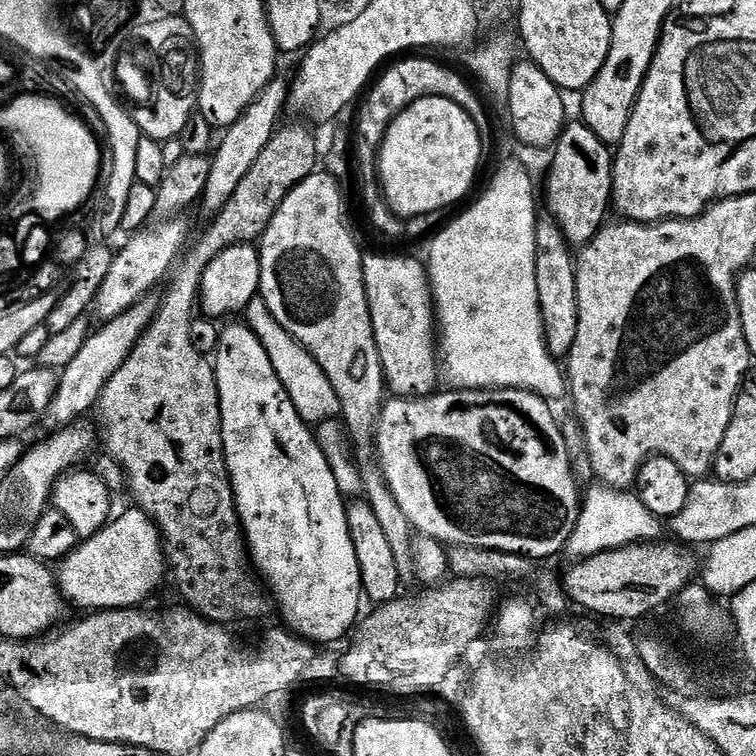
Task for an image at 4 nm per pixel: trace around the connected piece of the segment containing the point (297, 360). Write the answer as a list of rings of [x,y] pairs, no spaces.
[[[255,298],[248,304],[246,323],[254,330],[262,346],[266,346],[275,373],[278,374],[283,388],[294,402],[295,409],[298,410],[305,423],[319,424],[329,418],[339,417],[341,400],[335,393],[334,386],[330,385],[330,380],[326,378],[325,371],[318,365],[315,358],[270,314],[264,300]]]

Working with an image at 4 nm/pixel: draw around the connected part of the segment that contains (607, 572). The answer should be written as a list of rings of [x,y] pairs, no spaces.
[[[641,542],[624,545],[613,551],[599,552],[598,555],[573,563],[573,567],[562,578],[562,585],[569,601],[580,607],[614,622],[629,622],[644,617],[668,600],[673,601],[678,593],[687,587],[698,572],[698,560],[689,553],[689,549],[665,542]]]

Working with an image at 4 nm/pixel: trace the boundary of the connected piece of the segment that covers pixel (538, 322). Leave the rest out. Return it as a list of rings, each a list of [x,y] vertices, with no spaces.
[[[501,163],[492,185],[477,198],[476,204],[472,204],[457,220],[452,220],[432,240],[432,249],[426,255],[426,267],[428,269],[428,281],[432,283],[432,298],[436,309],[438,321],[438,356],[442,361],[442,376],[449,380],[453,389],[500,389],[522,388],[526,391],[536,392],[549,402],[556,402],[560,395],[566,392],[566,376],[558,365],[557,357],[548,353],[548,347],[544,341],[544,323],[542,322],[542,310],[540,309],[540,295],[538,294],[538,278],[534,278],[534,262],[536,261],[536,196],[532,193],[532,176],[520,164]]]

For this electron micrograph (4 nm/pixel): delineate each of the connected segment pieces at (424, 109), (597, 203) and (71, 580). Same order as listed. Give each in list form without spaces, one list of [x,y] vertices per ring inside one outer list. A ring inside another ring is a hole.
[[[427,96],[414,102],[390,126],[380,147],[378,171],[384,196],[400,216],[428,216],[456,204],[472,188],[486,144],[476,122],[454,102]]]
[[[576,118],[576,121],[565,123],[564,132],[560,135],[559,140],[554,145],[554,153],[556,157],[552,160],[552,169],[548,172],[548,208],[556,225],[560,227],[562,234],[572,246],[583,246],[588,244],[596,233],[604,227],[606,217],[604,215],[610,212],[612,202],[612,162],[614,152],[609,145],[602,142],[602,138],[598,138],[598,134],[594,134],[594,130],[590,130],[590,126],[586,126],[583,119]]]
[[[132,506],[132,509],[118,516],[105,524],[98,534],[83,539],[74,551],[59,561],[56,568],[57,588],[71,605],[74,603],[92,612],[139,607],[157,590],[164,574],[167,575],[163,537],[153,520],[139,506]]]

